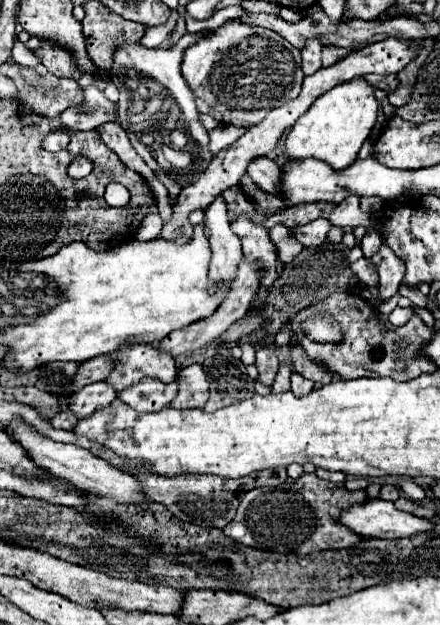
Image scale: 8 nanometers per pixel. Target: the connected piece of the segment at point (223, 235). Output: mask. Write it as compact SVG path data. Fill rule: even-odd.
M216 197L206 209L206 229L204 229L210 249L210 283L232 283L242 261L242 247L238 235L230 231L230 221L226 213L226 203L222 197Z

